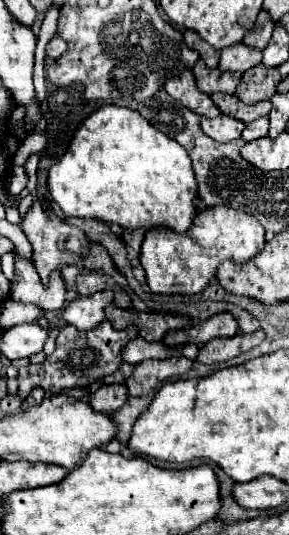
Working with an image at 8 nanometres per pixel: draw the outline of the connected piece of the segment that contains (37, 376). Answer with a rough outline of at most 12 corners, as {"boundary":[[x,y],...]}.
{"boundary":[[66,324],[42,364],[18,370],[18,394],[62,392],[102,380],[122,364],[134,326]]}

